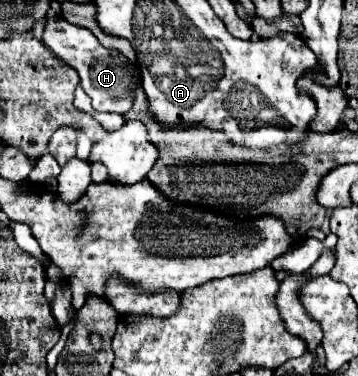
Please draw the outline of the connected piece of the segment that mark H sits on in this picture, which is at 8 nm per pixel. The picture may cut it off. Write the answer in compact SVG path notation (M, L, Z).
M50 18L44 28L42 42L66 64L74 66L80 76L80 86L86 90L86 94L92 98L92 108L98 112L120 112L126 114L132 108L132 98L142 82L142 72L138 64L128 64L126 58L118 50L104 48L98 38L82 26L70 24L64 18Z

